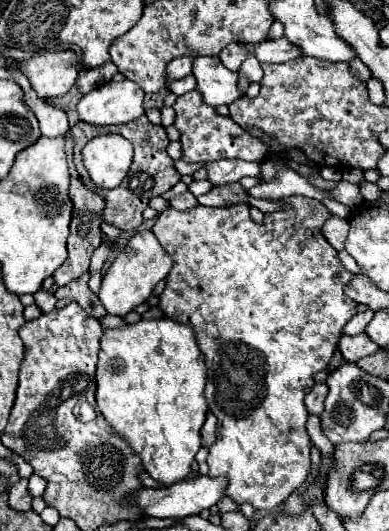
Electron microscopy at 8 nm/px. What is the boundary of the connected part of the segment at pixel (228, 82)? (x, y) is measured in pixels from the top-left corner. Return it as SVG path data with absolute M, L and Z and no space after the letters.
M198 56L194 58L192 74L198 82L196 90L202 92L206 98L206 104L230 104L236 98L240 98L240 92L236 88L238 74L230 72L218 56Z

